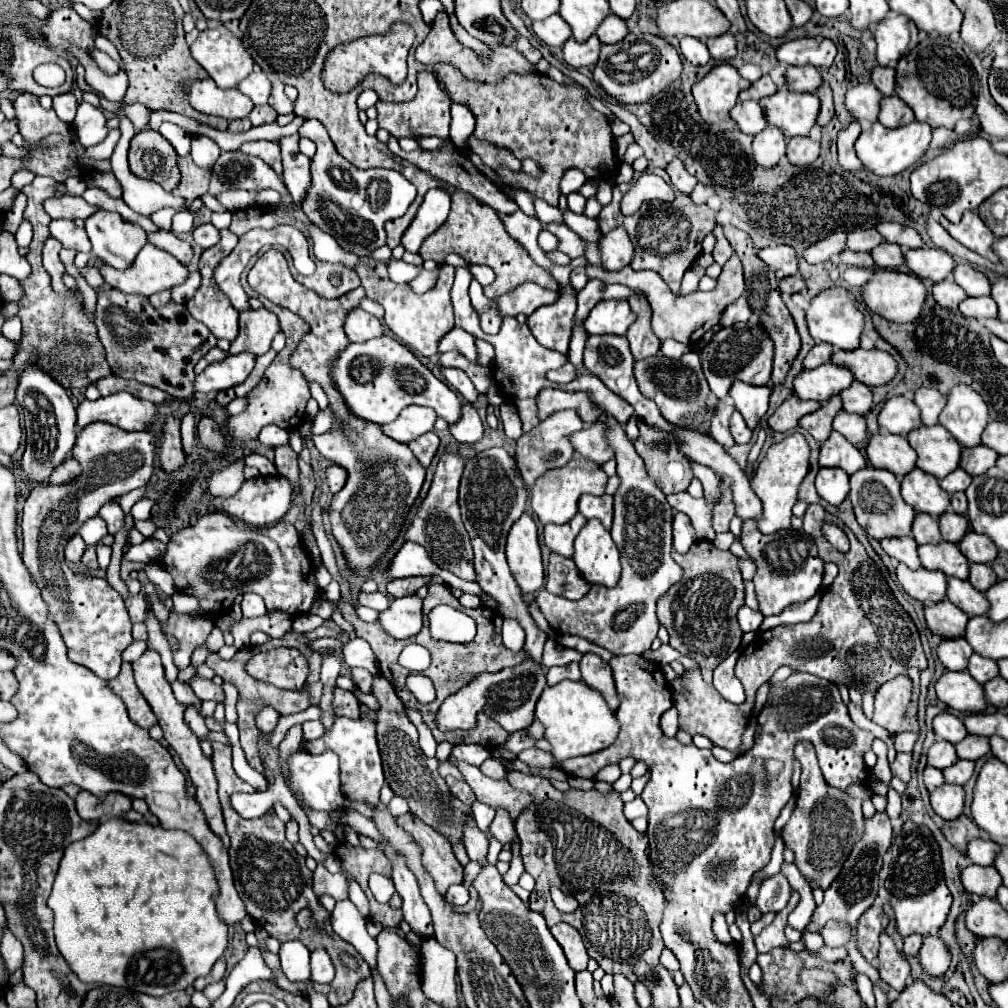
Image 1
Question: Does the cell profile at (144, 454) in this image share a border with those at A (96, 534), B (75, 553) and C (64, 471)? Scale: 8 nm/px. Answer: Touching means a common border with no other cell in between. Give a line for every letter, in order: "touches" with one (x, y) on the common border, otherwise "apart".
A: touches (85, 521)
B: touches (65, 547)
C: touches (74, 478)

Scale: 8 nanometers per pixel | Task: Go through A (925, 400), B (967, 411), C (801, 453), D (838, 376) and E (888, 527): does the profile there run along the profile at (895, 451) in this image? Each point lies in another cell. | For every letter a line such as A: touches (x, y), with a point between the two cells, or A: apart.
A: apart
B: apart
C: apart
D: apart
E: touches (885, 470)

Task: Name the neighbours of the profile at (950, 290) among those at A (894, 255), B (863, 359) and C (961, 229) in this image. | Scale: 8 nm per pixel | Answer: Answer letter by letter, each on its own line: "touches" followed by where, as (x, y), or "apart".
A: apart
B: apart
C: apart

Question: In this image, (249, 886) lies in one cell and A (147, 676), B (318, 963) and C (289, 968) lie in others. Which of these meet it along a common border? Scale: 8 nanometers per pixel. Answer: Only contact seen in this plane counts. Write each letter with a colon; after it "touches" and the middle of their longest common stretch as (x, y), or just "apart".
A: touches (218, 795)
B: touches (332, 963)
C: touches (300, 941)

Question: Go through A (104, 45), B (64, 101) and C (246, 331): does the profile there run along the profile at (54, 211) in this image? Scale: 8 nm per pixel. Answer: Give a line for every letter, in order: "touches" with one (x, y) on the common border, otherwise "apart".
A: apart
B: apart
C: apart

